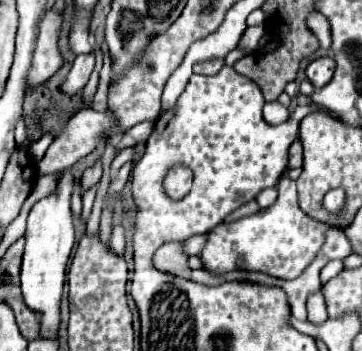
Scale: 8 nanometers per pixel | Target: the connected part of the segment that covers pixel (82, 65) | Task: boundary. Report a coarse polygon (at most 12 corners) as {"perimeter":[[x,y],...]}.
{"perimeter":[[78,55],[62,91],[82,93],[94,69],[94,55]]}

